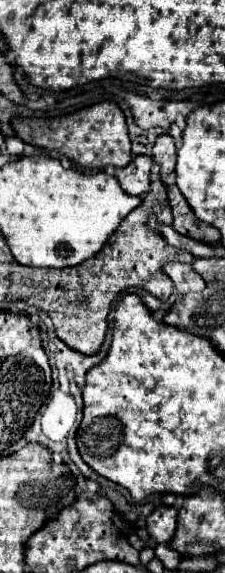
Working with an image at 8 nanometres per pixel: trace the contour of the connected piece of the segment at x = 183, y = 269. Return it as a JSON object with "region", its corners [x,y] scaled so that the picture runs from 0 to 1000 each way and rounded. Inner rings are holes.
{"region":[[[747,457],[720,471],[729,471],[729,478],[773,492],[773,503],[782,503],[800,513],[880,510],[880,506],[907,506],[907,503],[916,503],[916,496],[898,492],[889,478],[862,475],[853,461]]]}

